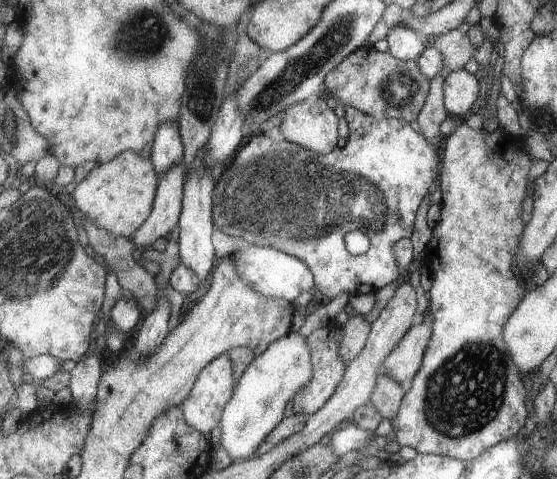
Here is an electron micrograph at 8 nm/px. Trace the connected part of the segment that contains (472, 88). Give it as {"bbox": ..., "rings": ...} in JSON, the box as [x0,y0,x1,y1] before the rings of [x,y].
{"bbox":[442,68,480,119],"rings":[[[464,68],[448,73],[442,83],[444,110],[446,114],[459,119],[464,118],[464,113],[466,113],[468,109],[471,109],[472,103],[474,103],[476,97],[478,97],[478,89],[480,89],[480,87],[478,86],[476,77],[474,77],[471,72],[464,71]]]}

